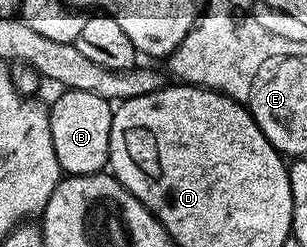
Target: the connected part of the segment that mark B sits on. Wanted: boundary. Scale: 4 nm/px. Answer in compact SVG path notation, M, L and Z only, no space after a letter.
M64 90L56 101L51 101L48 117L50 118L50 138L54 138L54 154L58 154L61 169L69 176L85 176L105 171L110 150L110 126L112 125L113 105L98 94L86 94L86 90Z

